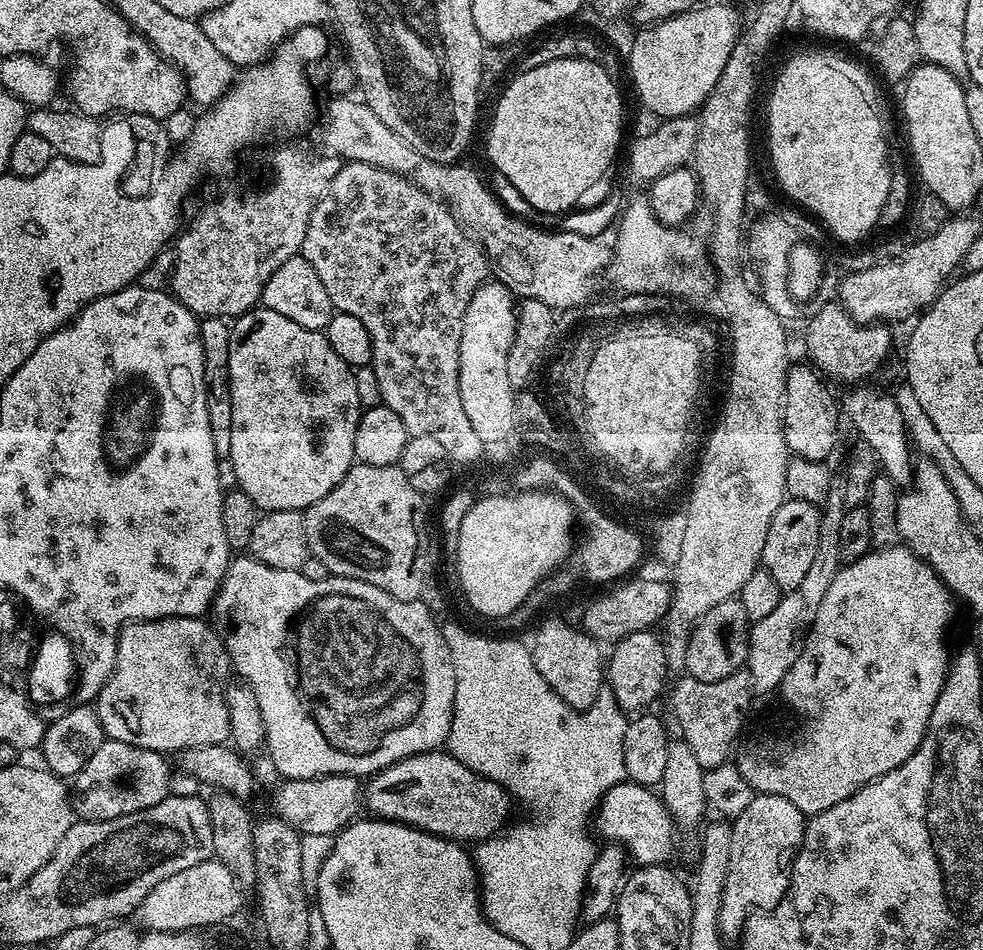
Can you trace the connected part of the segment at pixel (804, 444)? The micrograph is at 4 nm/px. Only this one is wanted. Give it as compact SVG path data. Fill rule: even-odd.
M793 363L788 369L784 395L784 437L792 456L827 461L840 436L842 412L837 397L835 400L831 390L824 385L825 377L811 363L803 363Z

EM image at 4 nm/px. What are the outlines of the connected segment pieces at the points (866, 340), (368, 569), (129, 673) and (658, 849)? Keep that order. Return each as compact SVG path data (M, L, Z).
M839 302L824 304L813 314L808 333L804 336L804 344L808 347L807 359L825 377L845 380L845 385L867 381L864 379L879 370L880 363L887 358L892 348L892 332L888 328L891 327L884 322L859 324Z
M353 463L342 482L338 482L326 498L318 498L318 502L303 509L308 551L326 562L333 576L349 576L370 582L370 586L378 586L399 600L421 599L425 595L428 575L432 572L432 540L428 537L428 512L424 509L424 500L425 493L414 490L414 486L410 486L410 478L406 478L397 465Z
M163 616L160 620L138 620L129 622L120 630L116 637L116 669L112 677L104 683L104 689L94 701L98 718L102 722L105 737L118 742L126 742L130 746L138 746L146 750L154 750L161 754L176 752L182 754L187 748L194 746L214 746L215 744L228 744L231 734L230 714L227 712L226 698L224 697L225 681L230 676L230 661L228 652L224 648L224 641L219 631L215 632L203 619L194 616Z
M623 782L613 786L600 798L594 812L594 828L601 832L605 841L618 844L637 865L669 863L676 848L678 829L666 810L664 801L651 787Z

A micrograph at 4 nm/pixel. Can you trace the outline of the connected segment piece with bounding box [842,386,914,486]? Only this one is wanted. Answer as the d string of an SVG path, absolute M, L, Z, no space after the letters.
M852 386L847 389L844 400L842 396L842 412L854 427L860 431L859 439L870 444L883 475L888 476L897 486L908 486L914 475L914 444L908 439L908 429L904 426L902 410L898 410L895 395L879 392L868 386Z

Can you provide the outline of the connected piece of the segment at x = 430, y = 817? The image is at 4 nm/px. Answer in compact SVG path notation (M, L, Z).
M433 750L407 756L386 766L380 772L373 772L363 785L362 804L365 809L372 811L369 813L373 817L381 820L405 824L432 836L443 836L445 840L479 842L497 835L509 823L508 811L511 810L512 804L514 805L514 800L498 782L479 776L474 770L470 770L470 766L458 762L458 758L454 758L451 752Z

